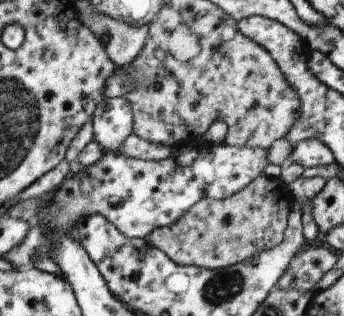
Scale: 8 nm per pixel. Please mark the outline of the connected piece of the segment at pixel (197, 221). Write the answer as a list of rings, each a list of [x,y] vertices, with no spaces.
[[[263,175],[257,176],[237,193],[225,199],[201,198],[196,201],[175,223],[151,231],[144,240],[150,246],[163,251],[174,264],[181,266],[197,266],[203,269],[219,269],[241,263],[249,257],[259,255],[260,251],[267,251],[283,239],[283,231],[287,225],[289,209],[294,197],[289,186],[279,177],[269,179]]]

